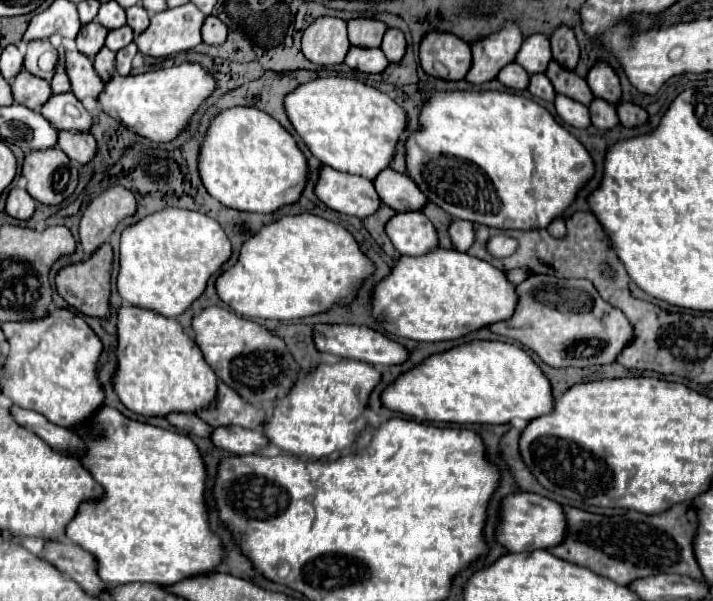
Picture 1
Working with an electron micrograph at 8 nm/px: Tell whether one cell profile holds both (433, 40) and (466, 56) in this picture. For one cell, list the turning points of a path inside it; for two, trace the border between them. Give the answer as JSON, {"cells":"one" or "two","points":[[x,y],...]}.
{"cells":"one","points":[[457,43]]}

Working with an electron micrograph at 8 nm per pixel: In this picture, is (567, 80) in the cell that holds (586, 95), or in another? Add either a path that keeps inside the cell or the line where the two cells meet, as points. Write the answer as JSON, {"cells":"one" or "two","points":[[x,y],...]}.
{"cells":"one","points":[[577,88]]}

